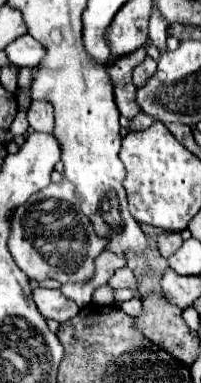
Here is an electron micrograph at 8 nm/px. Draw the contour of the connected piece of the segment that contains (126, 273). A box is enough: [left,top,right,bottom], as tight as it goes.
[109,267,141,299]

